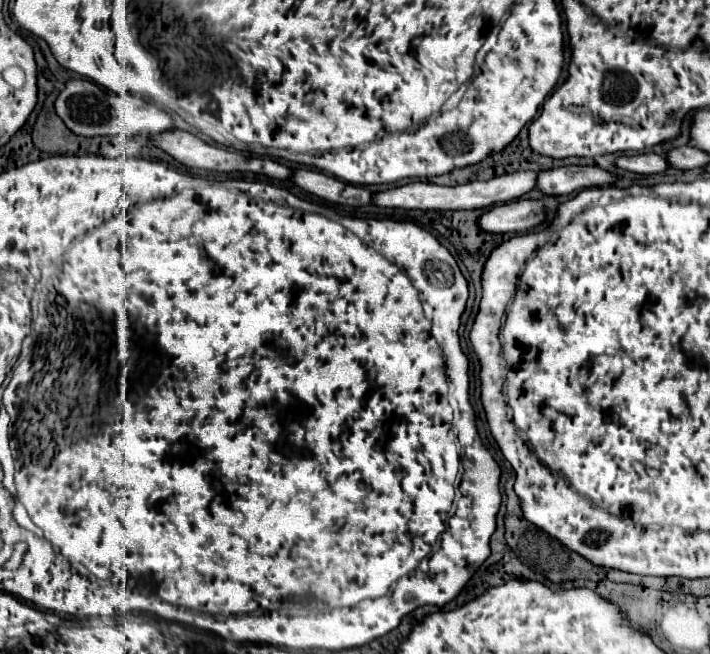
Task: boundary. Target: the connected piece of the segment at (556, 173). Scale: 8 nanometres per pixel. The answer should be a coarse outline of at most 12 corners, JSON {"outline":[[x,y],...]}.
{"outline":[[569,165],[539,173],[547,195],[615,185],[605,169]]}

